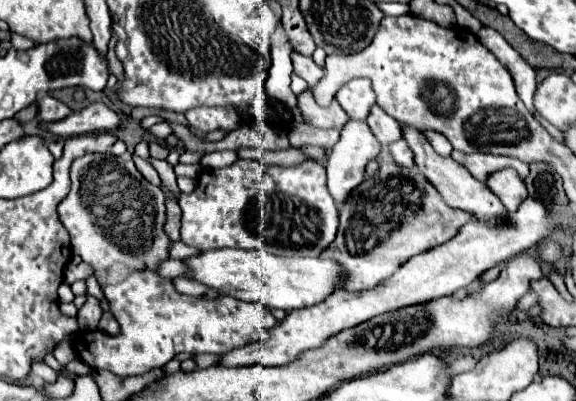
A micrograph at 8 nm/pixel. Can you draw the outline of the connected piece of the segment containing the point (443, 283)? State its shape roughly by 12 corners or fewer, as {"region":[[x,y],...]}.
{"region":[[534,198],[470,220],[372,290],[334,290],[218,366],[284,366],[390,310],[450,296],[548,236]]}

